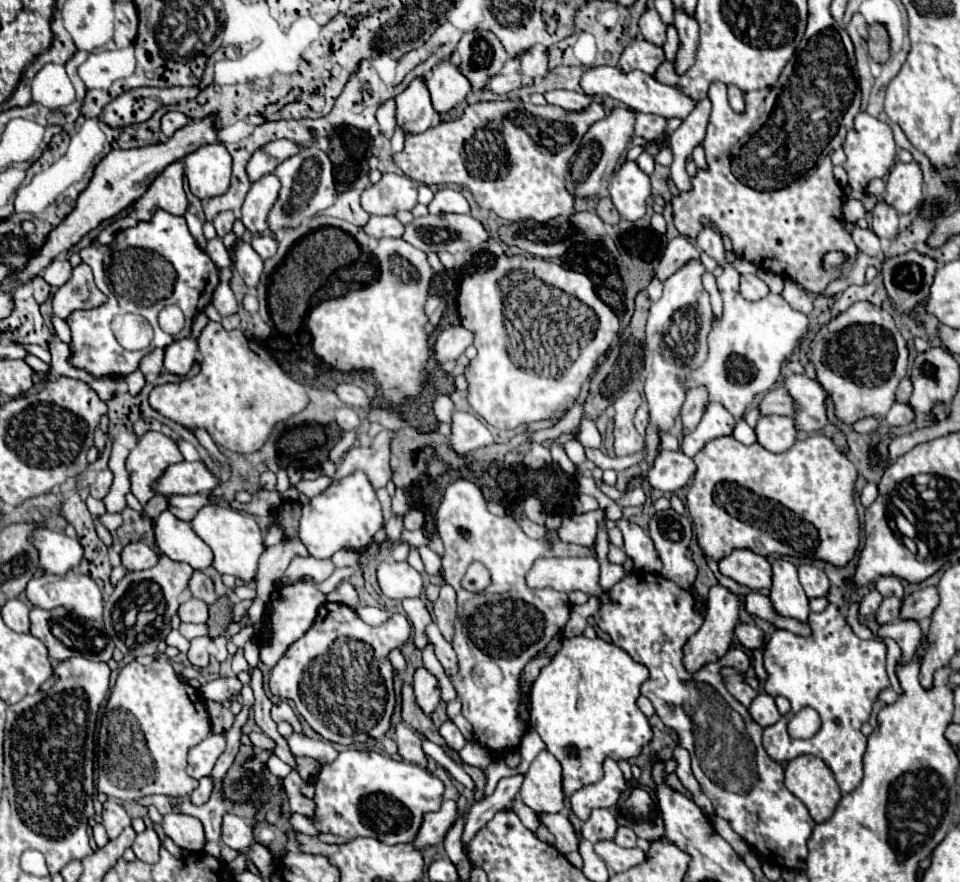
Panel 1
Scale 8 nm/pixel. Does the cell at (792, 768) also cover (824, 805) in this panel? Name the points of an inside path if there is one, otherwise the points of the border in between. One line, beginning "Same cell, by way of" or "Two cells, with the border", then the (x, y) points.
Same cell, by way of (822, 795)

